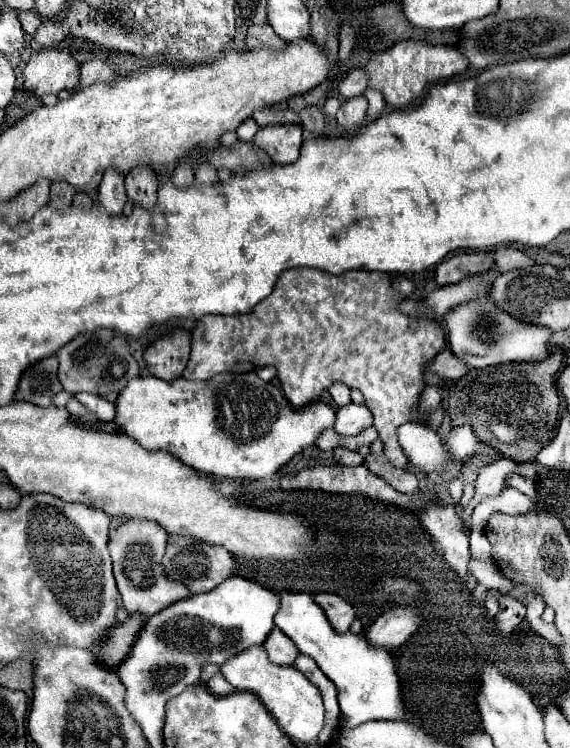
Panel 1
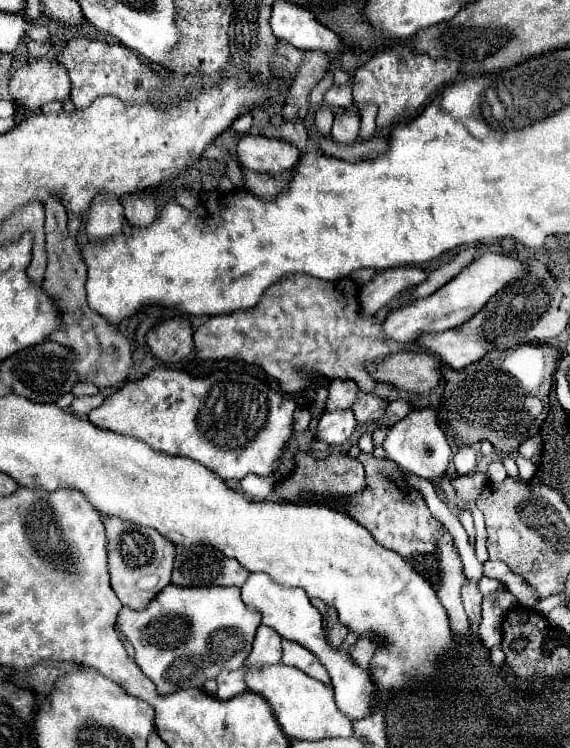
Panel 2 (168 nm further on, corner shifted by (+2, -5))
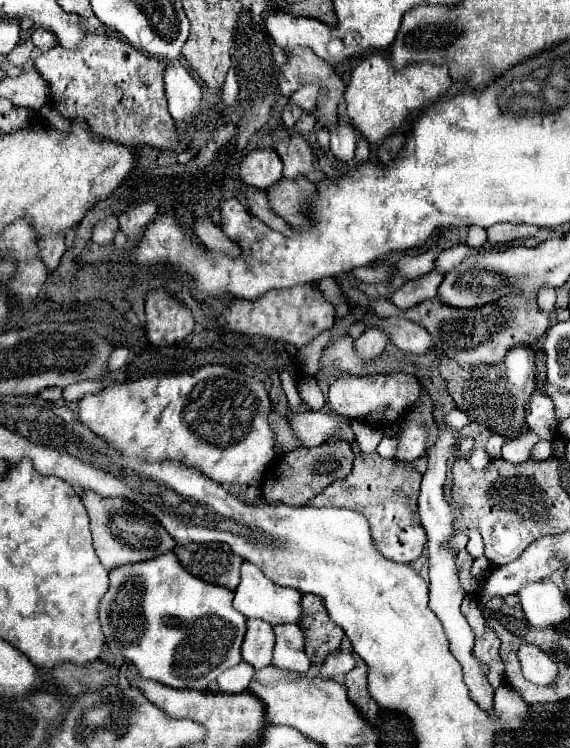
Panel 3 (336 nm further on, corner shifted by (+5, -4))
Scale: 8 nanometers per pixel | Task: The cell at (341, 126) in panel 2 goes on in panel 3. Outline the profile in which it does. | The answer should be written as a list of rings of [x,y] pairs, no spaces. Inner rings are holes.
[[[339,123],[331,131],[331,153],[337,161],[347,163],[353,159],[355,153],[355,129],[349,123]]]

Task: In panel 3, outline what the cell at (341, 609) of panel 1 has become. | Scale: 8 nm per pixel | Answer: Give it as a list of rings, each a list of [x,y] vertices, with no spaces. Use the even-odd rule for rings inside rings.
[[[303,595],[301,609],[303,615],[299,627],[305,633],[305,653],[311,661],[311,671],[307,671],[305,675],[313,677],[321,667],[321,661],[325,661],[329,653],[339,649],[345,633],[329,619],[327,609],[317,595]]]

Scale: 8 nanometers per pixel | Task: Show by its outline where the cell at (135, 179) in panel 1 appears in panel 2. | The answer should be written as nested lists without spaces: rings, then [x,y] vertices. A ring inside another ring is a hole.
[[[144,192],[124,194],[120,198],[120,202],[124,206],[124,216],[132,226],[148,226],[156,220],[158,206],[152,196],[144,194]]]

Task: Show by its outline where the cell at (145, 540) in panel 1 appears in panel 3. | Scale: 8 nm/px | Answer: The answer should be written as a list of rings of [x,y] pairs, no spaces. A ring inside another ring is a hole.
[[[91,489],[81,491],[81,501],[91,519],[91,533],[95,541],[95,551],[105,569],[113,569],[117,565],[137,563],[153,559],[161,553],[167,553],[175,547],[173,537],[163,529],[163,525],[137,503],[123,497],[101,497]],[[139,507],[139,509],[133,509]]]

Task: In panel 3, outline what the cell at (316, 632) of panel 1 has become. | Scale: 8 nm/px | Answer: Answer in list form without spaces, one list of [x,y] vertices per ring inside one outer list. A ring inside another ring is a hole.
[[[243,561],[241,565],[241,581],[237,585],[237,589],[233,591],[233,607],[243,613],[245,617],[255,617],[255,619],[263,619],[271,625],[279,625],[279,623],[299,623],[301,619],[301,593],[291,589],[291,587],[281,587],[277,583],[273,583],[271,579],[267,579],[263,575],[263,571],[249,563]]]

